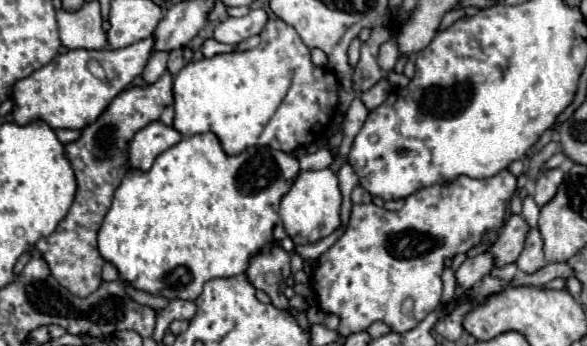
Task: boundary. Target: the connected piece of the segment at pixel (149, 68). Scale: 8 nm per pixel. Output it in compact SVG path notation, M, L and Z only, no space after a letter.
M156 52L156 54L150 56L150 60L148 60L148 64L144 66L144 72L142 72L142 78L144 78L146 84L156 82L164 74L166 60L168 60L168 54L166 52Z

